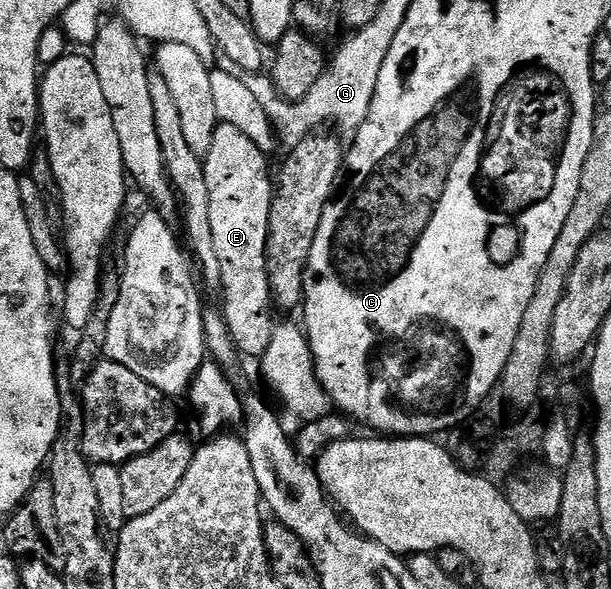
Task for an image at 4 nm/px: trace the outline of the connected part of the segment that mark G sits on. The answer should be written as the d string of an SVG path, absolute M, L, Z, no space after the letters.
M352 34L344 39L345 43L336 51L336 56L331 56L327 64L324 76L316 82L314 89L306 93L306 97L298 100L285 99L278 97L276 87L271 78L264 73L249 73L246 69L234 65L230 57L221 54L218 59L218 67L222 73L228 73L231 77L243 79L246 88L254 93L255 100L268 115L271 126L275 128L279 142L285 148L296 147L301 141L312 132L319 130L322 123L329 119L336 123L339 129L348 133L355 134L369 116L369 107L378 85L378 73L382 73L382 65L378 61L370 61L370 57L358 55L358 41Z

